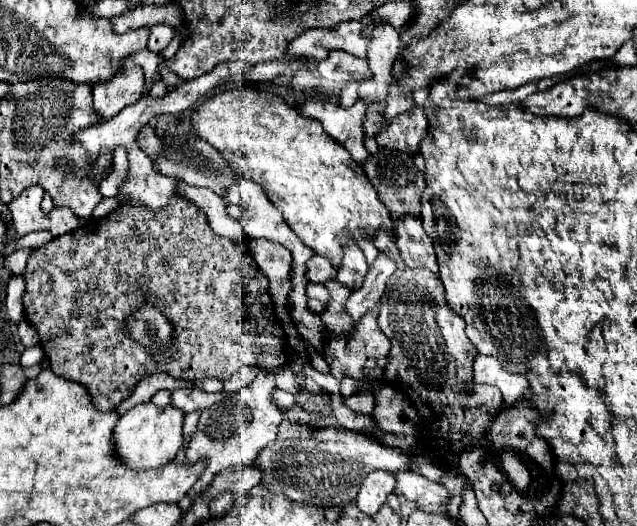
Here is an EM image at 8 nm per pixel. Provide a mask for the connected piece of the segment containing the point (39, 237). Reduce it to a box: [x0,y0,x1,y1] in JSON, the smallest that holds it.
[18,230,54,250]

